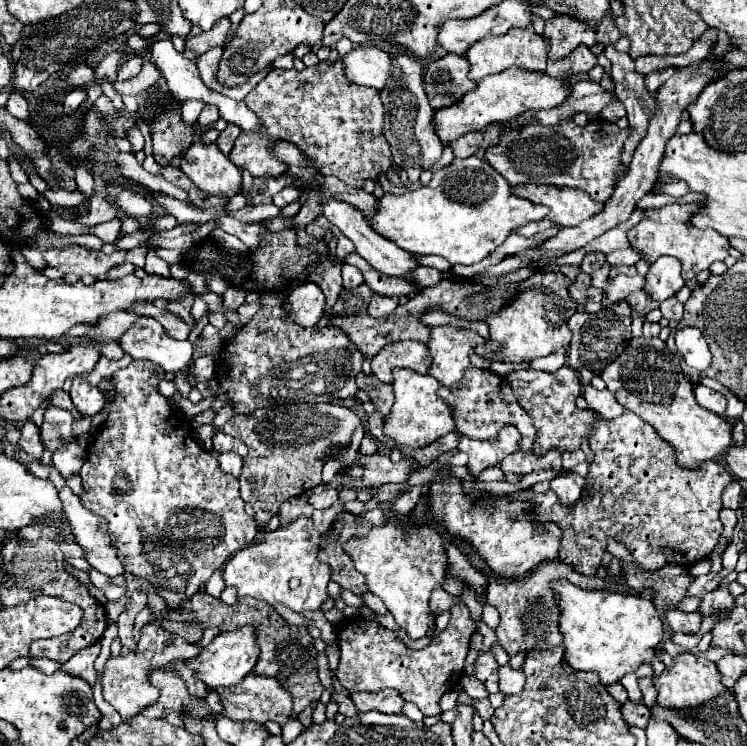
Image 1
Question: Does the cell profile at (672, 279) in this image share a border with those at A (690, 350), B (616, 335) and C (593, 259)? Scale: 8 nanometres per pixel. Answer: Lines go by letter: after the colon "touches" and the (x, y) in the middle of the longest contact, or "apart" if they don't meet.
A: apart
B: apart
C: apart

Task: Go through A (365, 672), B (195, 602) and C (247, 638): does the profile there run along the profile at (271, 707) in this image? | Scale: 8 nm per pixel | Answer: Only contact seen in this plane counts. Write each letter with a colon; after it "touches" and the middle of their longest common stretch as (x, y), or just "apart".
A: apart
B: touches (281, 687)
C: touches (244, 677)

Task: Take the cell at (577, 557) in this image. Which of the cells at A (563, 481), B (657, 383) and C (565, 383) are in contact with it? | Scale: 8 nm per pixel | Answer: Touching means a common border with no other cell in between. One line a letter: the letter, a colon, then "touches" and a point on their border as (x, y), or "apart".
A: touches (563, 502)
B: touches (668, 443)
C: touches (594, 427)

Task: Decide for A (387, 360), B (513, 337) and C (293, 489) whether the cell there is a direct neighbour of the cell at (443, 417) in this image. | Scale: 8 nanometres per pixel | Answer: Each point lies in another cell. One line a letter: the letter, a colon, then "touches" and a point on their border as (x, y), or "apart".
A: touches (406, 368)
B: apart
C: apart

